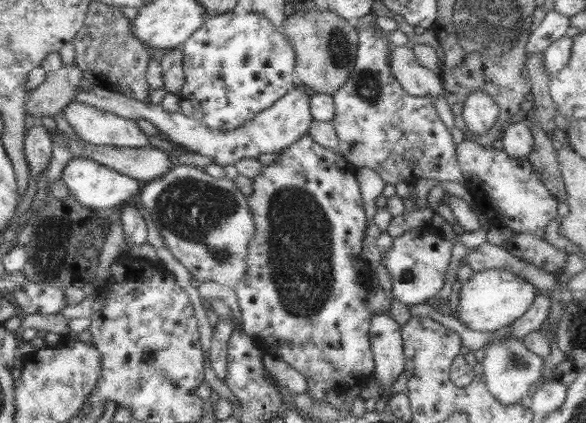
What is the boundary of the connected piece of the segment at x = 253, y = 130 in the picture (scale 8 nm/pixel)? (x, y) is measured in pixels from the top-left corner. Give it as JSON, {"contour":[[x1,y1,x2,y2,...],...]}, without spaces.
{"contour":[[298,82,297,88,293,88,285,97,281,97,273,107,261,111,257,117,239,130,233,132,219,132,208,129,201,121,195,117,189,117,180,111,173,113,167,111,160,103,139,101,119,92,105,89,99,86,92,86,90,90,83,91,79,87,79,92,75,94,73,101,79,101,83,105,89,105,107,113,115,113,119,117,135,119,147,119,151,121,161,133,170,138,174,144,179,144,186,151,193,151,201,155,208,155,215,159,215,163,220,165,235,165,243,158,257,158,263,153,283,153,291,145,296,144,306,134,310,133,313,121,311,109,311,91,308,87]]}

